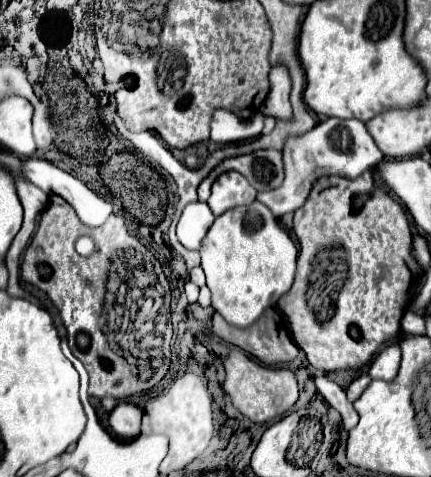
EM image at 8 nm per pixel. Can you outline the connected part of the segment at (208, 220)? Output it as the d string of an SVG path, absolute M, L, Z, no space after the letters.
M189 203L177 223L177 239L187 249L199 249L203 237L213 225L215 215L207 203Z

